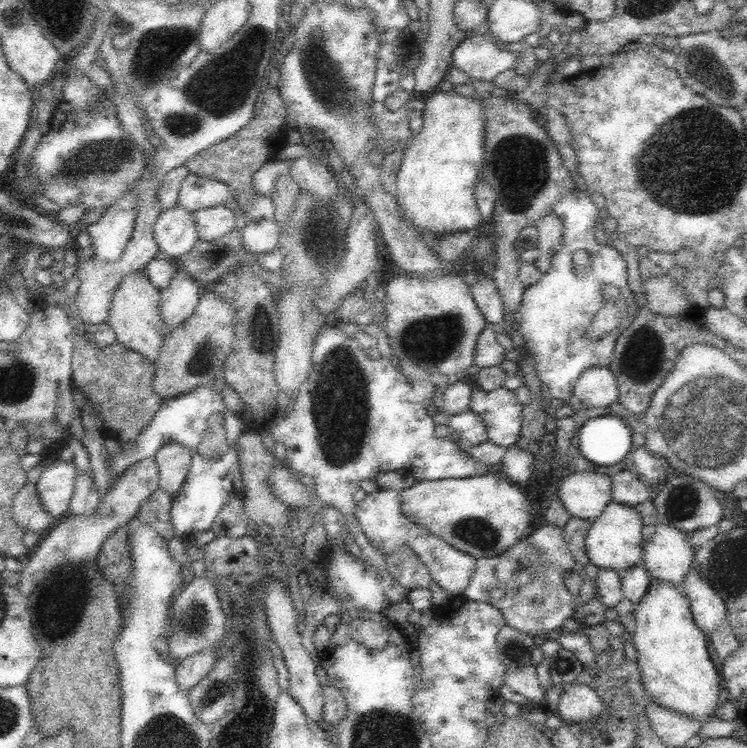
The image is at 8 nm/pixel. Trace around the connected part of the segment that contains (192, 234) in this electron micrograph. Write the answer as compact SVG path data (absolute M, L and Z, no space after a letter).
M178 206L162 212L153 230L159 251L173 261L187 254L198 241L194 214Z

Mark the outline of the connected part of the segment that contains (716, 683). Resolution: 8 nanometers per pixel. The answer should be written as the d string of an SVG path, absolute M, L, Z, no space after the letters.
M651 578L650 588L644 598L637 603L633 615L636 619L635 629L631 632L632 642L637 650L637 664L642 684L648 692L650 701L662 709L682 715L697 722L707 721L719 708L721 674L712 663L706 647L706 634L696 626L686 595L679 586L665 584L657 578Z

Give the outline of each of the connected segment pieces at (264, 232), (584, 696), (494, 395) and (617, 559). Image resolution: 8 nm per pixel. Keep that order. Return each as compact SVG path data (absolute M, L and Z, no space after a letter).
M275 221L247 222L246 228L241 231L244 248L254 257L269 254L279 248L281 230Z
M572 684L560 695L560 704L555 708L557 716L566 723L588 727L596 722L605 709L600 696L589 685Z
M503 386L489 391L476 387L471 392L469 409L482 417L486 425L487 441L496 446L503 446L503 448L512 446L521 436L522 408L523 405L516 401L515 391L506 390Z
M610 501L598 518L591 521L585 536L585 547L590 562L599 569L616 570L621 574L638 564L643 564L641 539L642 519L636 509L618 502Z

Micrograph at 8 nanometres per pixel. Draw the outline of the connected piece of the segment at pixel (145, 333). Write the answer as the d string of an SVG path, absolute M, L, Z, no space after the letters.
M143 271L128 274L118 283L111 298L110 308L105 322L115 333L117 342L126 349L143 354L148 360L155 361L160 346L168 331L165 329L161 316L159 316L158 299L161 289L156 288Z

